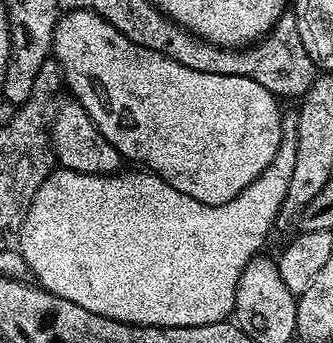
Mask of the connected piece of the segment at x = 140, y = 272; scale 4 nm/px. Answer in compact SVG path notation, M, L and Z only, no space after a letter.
M292 115L285 116L283 123L284 134L274 159L270 161L270 167L266 167L266 171L262 171L262 175L258 175L258 179L254 179L254 183L250 183L250 187L246 187L238 196L230 199L230 203L222 203L221 205L198 203L198 199L190 199L190 195L182 195L182 191L170 187L170 183L166 183L151 171L136 171L140 173L121 171L105 175L102 173L79 173L78 171L57 168L42 183L42 187L38 187L32 205L28 208L24 226L21 227L18 234L18 248L20 254L26 259L29 274L35 278L40 288L51 293L57 293L59 297L70 299L74 303L78 303L78 307L86 307L86 311L94 311L94 315L106 315L110 319L121 321L127 325L194 327L195 325L229 320L236 307L236 292L238 291L240 273L252 262L253 257L263 250L260 248L263 247L268 232L273 232L276 217L282 207L282 203L276 205L276 193L282 193L282 200L285 200L288 189L284 185L284 177L290 179L294 176L294 163L296 162L294 155L298 155L296 118Z

